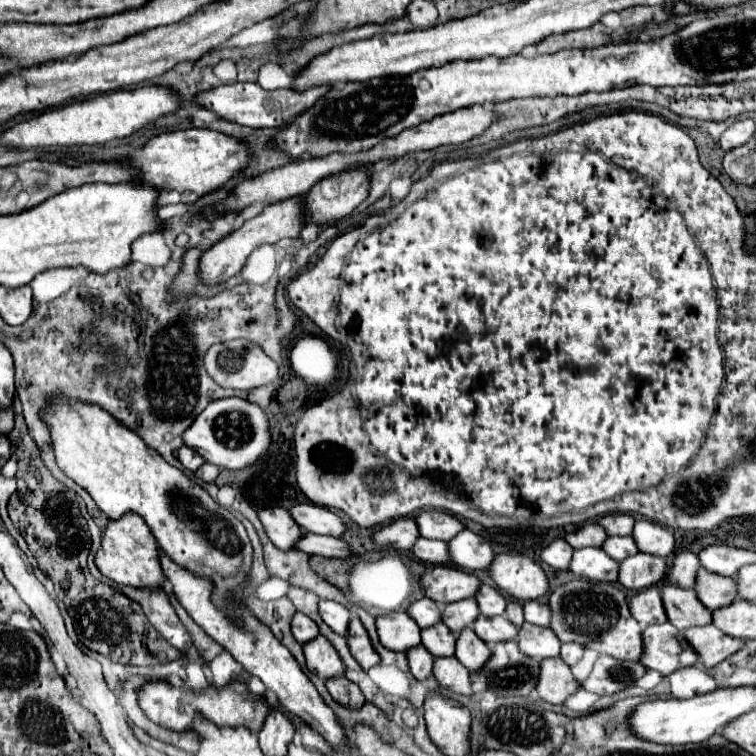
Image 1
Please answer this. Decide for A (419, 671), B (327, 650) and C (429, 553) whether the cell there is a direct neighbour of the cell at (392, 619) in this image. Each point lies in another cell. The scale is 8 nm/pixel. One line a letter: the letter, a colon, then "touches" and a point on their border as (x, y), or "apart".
A: touches (412, 646)
B: apart
C: apart

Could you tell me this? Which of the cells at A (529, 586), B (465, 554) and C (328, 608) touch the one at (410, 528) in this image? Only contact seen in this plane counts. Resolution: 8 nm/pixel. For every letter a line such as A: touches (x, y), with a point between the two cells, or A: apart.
A: apart
B: apart
C: apart

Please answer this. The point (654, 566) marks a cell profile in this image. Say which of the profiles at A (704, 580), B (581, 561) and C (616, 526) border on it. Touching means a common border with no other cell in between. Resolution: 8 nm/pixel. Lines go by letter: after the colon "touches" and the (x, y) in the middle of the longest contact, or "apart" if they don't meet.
A: apart
B: touches (617, 573)
C: apart

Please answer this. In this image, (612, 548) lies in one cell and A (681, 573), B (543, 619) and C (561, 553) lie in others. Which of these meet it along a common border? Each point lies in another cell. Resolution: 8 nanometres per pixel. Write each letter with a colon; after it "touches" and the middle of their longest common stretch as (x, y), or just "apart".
A: apart
B: apart
C: apart

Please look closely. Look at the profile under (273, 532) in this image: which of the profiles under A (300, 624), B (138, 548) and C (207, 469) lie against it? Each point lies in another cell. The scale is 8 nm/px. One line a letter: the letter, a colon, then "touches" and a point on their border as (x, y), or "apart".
A: apart
B: apart
C: apart

